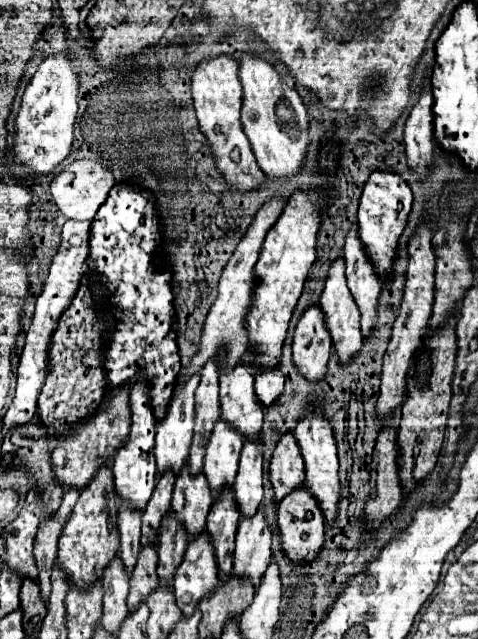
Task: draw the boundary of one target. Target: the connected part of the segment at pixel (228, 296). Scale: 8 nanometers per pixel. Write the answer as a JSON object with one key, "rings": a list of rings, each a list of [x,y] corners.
{"rings":[[[272,200],[266,206],[260,208],[260,212],[256,214],[252,226],[248,228],[246,236],[240,240],[234,256],[230,258],[230,262],[226,264],[222,278],[220,278],[220,286],[218,286],[218,298],[214,300],[206,322],[204,322],[204,336],[200,340],[200,352],[196,352],[196,356],[192,356],[190,366],[186,368],[186,376],[192,376],[192,372],[200,374],[200,368],[208,362],[208,360],[216,360],[216,348],[220,348],[220,344],[228,344],[228,364],[236,364],[236,360],[240,360],[240,356],[246,352],[248,346],[248,332],[244,328],[246,322],[246,312],[248,312],[248,304],[252,300],[252,288],[254,288],[254,264],[260,256],[260,248],[264,244],[266,232],[276,224],[276,220],[280,218],[284,210],[282,200]]]}

